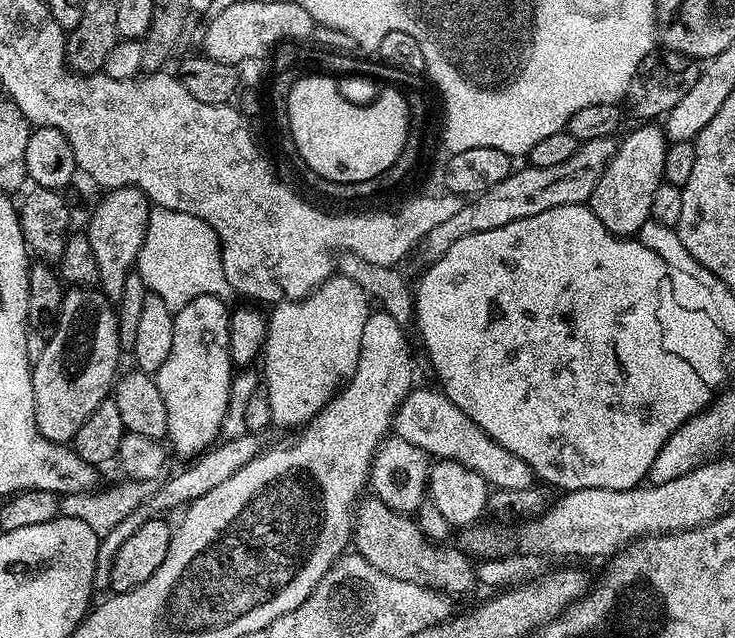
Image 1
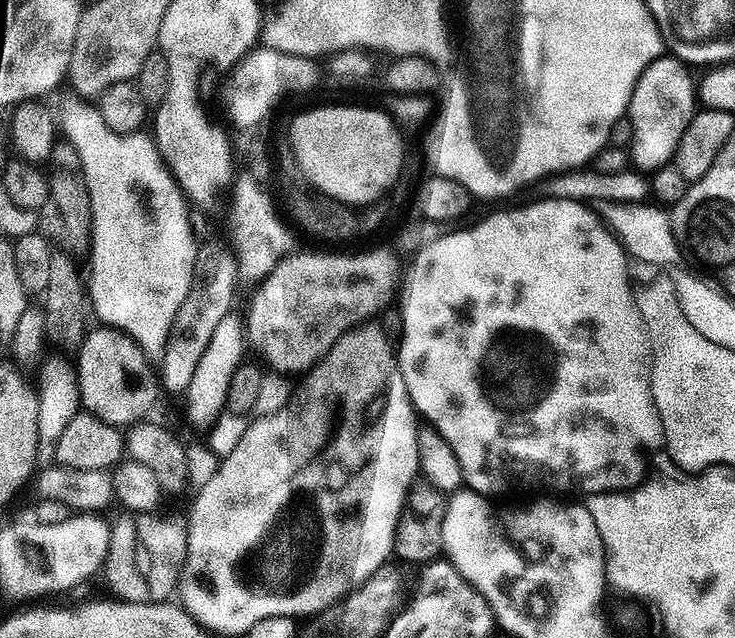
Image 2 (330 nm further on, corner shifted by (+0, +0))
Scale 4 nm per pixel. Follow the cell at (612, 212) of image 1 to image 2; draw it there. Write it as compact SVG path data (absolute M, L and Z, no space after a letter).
M661 54L634 86L626 116L632 121L630 160L641 173L651 174L671 161L686 126L690 126L690 118L698 110L698 88L688 72L691 72L689 65L684 61Z

